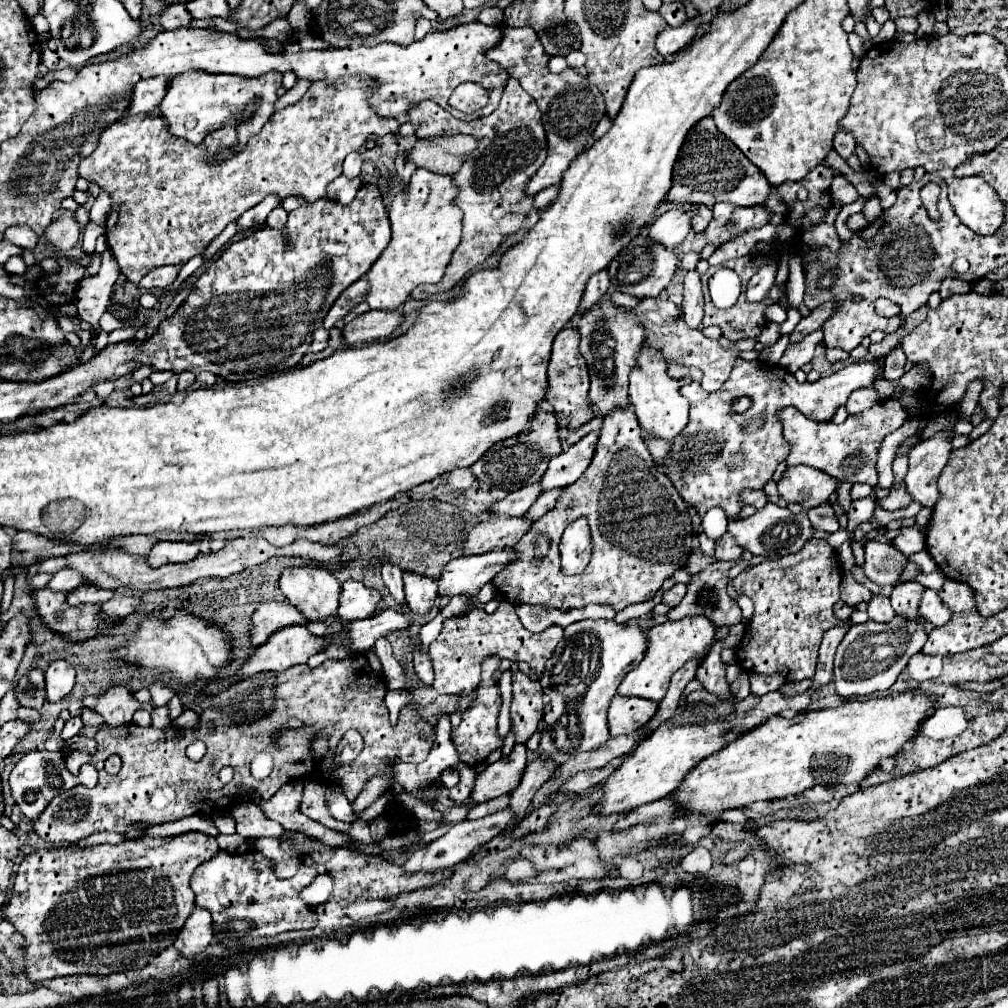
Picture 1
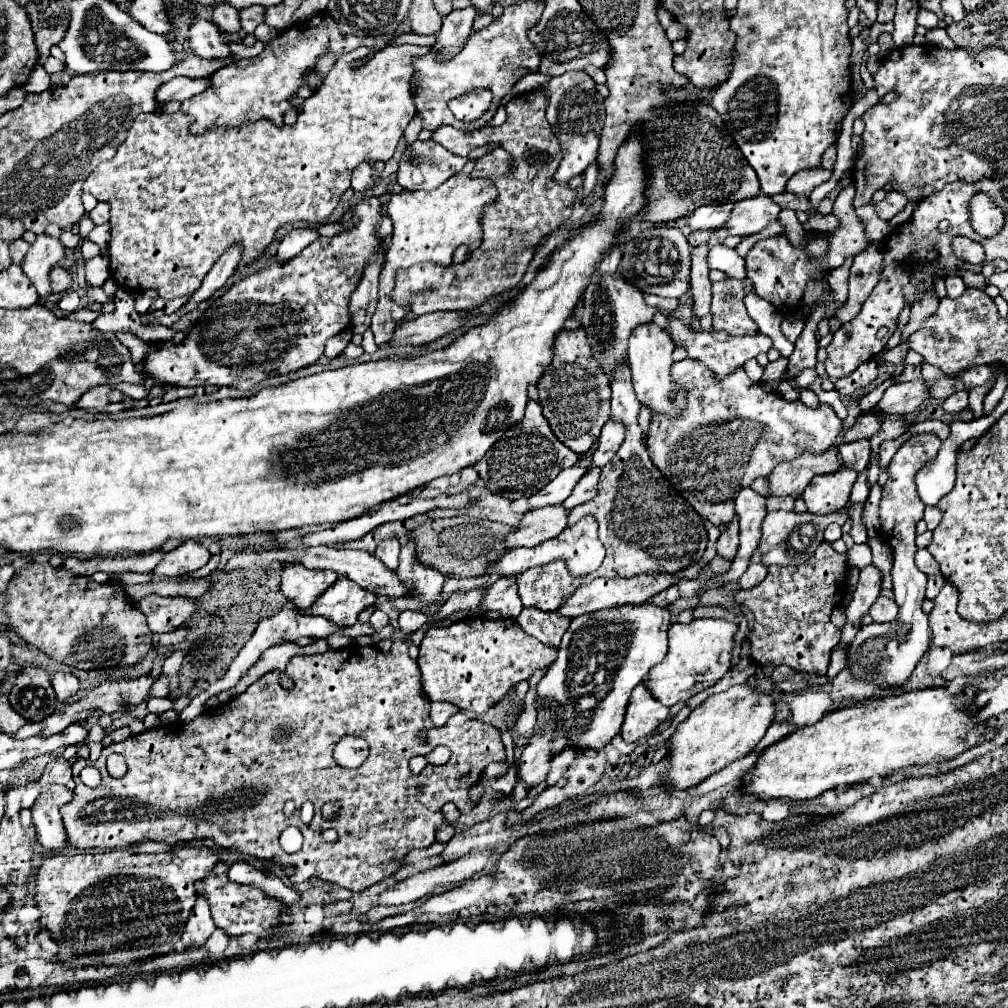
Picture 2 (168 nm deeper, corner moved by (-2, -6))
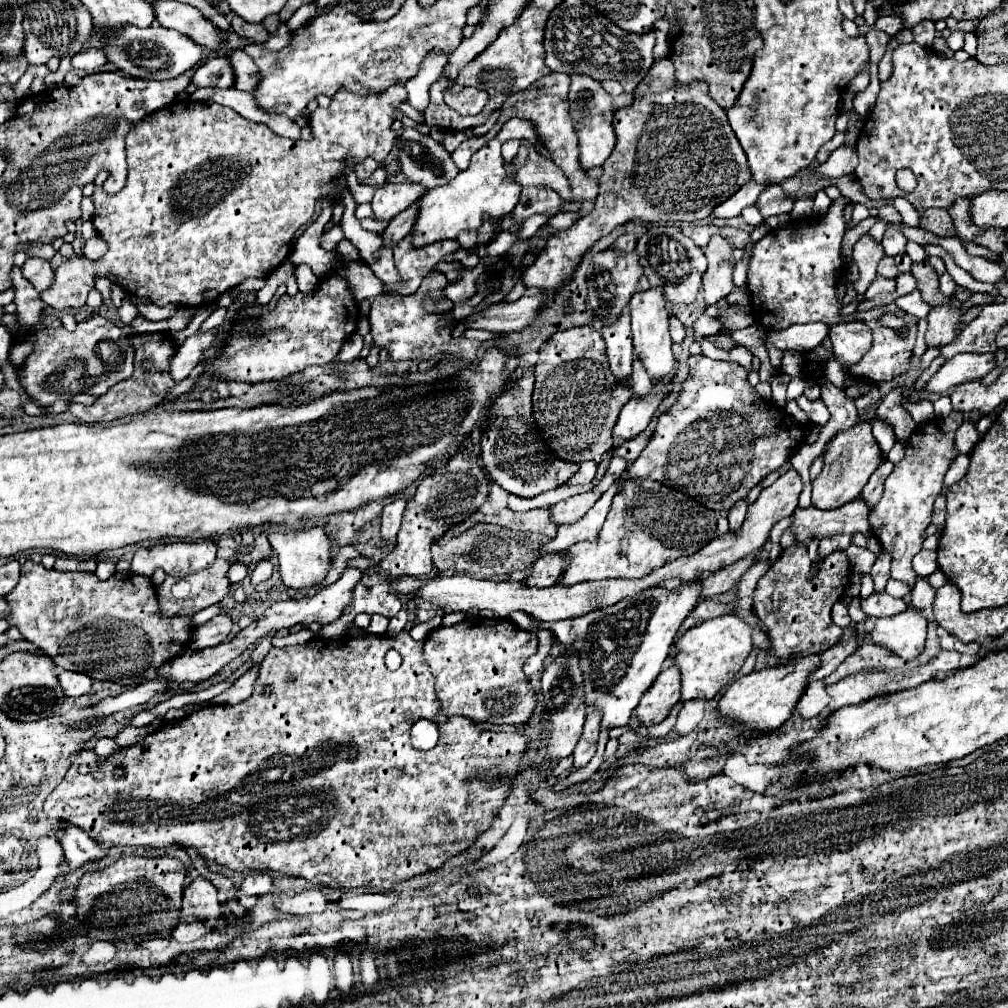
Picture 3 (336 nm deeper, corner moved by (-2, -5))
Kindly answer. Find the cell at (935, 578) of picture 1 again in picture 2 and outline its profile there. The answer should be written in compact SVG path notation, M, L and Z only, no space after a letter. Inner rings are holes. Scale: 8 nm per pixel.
M919 549L917 551L917 559L915 559L917 567L927 573L927 575L939 575L939 565L937 561L931 557L931 553L927 549Z

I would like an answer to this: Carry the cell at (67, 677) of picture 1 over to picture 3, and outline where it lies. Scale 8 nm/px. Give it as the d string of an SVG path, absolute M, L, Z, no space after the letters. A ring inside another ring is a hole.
M63 670L59 674L59 682L61 682L63 690L65 690L65 696L71 696L71 698L89 694L91 692L91 686L93 686L93 680L87 674L69 672L69 670Z

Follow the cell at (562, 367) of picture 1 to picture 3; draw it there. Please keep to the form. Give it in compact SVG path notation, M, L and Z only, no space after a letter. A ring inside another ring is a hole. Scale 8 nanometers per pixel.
M577 326L563 332L553 334L539 348L539 360L535 364L535 390L533 390L533 418L541 436L549 444L549 448L557 454L557 458L565 462L585 462L595 460L601 462L603 454L615 446L613 426L619 418L621 408L633 398L631 386L617 386L613 372L609 370L605 342L593 326Z

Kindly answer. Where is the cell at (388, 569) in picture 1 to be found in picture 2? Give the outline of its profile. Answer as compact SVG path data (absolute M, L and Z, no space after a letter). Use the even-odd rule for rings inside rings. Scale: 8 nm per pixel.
M393 537L393 539L387 539L387 541L381 541L377 545L377 551L375 551L375 557L381 559L385 563L385 567L389 567L389 571L397 573L397 563L399 563L399 539Z

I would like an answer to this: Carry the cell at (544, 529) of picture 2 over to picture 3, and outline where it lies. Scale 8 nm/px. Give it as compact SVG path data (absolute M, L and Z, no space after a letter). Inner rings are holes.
M589 492L589 494L579 494L569 500L563 500L551 508L551 518L557 524L577 522L579 518L583 518L583 514L587 514L593 508L593 504L599 500L599 496L601 494L597 494L597 492Z

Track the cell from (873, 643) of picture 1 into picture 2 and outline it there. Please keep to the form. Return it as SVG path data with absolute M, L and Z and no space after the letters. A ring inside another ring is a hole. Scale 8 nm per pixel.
M923 433L907 439L899 451L893 455L887 471L889 471L889 481L883 485L883 497L881 497L881 529L883 529L883 539L891 545L893 549L893 593L894 600L898 605L899 613L895 621L891 623L871 623L863 625L855 639L851 641L847 649L847 667L853 671L853 675L861 681L873 683L881 689L889 687L901 687L927 647L931 645L931 635L929 635L929 625L927 625L927 615L921 609L923 597L925 597L925 587L927 587L927 575L917 569L915 565L915 523L923 517L925 503L919 499L913 475L925 461L937 455L937 449L941 447L941 439L933 433Z

